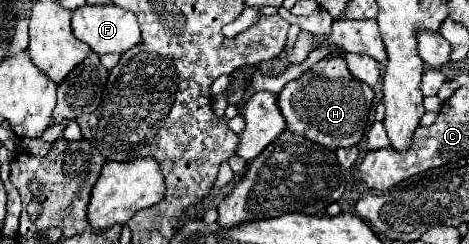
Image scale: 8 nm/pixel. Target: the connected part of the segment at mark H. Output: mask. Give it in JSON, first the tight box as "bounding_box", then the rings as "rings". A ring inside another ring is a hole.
{"bounding_box":[277,58,373,150],"rings":[[[323,58],[299,79],[287,83],[277,101],[291,132],[297,132],[329,150],[337,150],[355,146],[361,140],[373,102],[373,90],[351,76],[343,58]]]}

